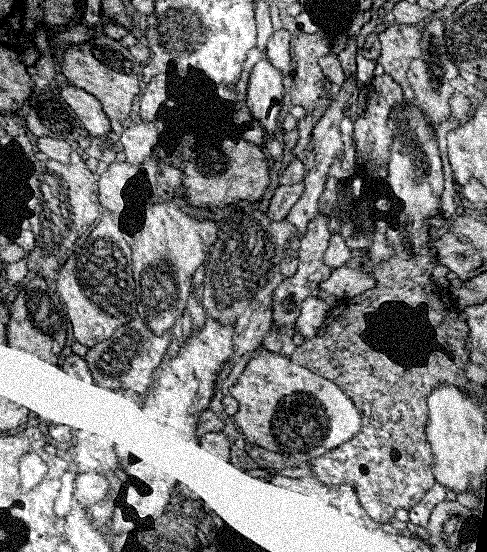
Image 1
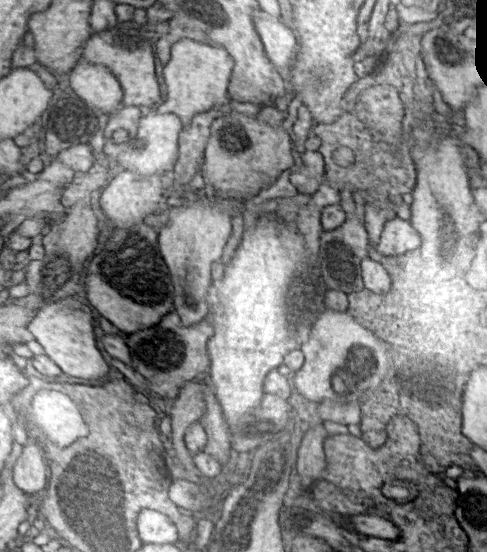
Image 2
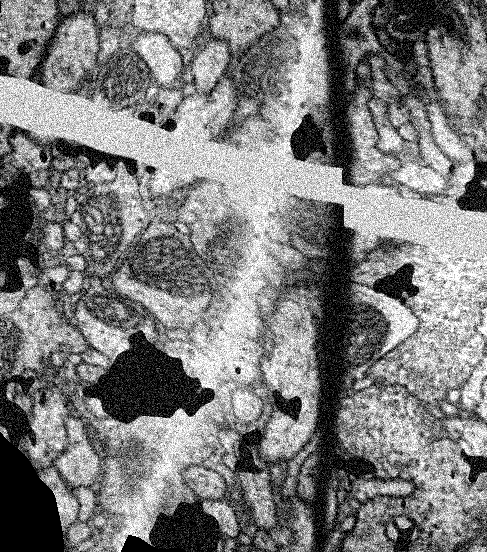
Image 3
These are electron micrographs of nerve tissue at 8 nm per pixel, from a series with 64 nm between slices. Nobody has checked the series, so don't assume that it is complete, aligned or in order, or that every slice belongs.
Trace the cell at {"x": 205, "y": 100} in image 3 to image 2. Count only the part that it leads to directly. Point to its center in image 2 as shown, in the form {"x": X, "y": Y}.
{"x": 126, "y": 202}

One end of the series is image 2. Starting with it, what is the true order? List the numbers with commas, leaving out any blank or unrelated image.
2, 1, 3

